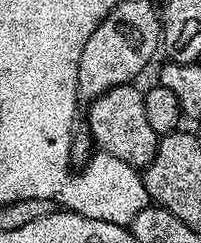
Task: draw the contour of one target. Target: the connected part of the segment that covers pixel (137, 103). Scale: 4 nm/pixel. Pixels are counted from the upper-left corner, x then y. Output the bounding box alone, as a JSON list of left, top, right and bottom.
[87,83,158,169]

